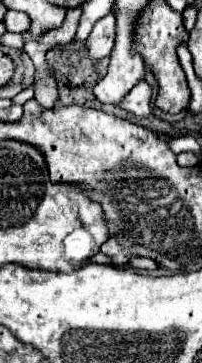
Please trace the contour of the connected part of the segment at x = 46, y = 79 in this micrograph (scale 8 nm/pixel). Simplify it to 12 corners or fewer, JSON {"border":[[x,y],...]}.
{"border":[[23,32],[23,50],[35,64],[35,100],[59,104],[57,82],[47,70],[39,40]]}

